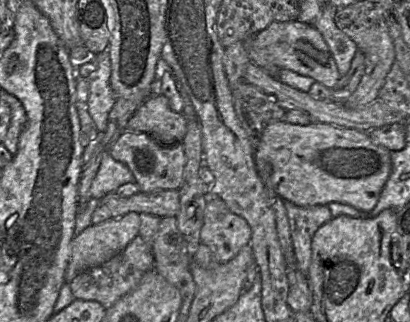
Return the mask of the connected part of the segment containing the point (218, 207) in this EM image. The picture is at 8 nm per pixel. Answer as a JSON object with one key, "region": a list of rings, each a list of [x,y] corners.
{"region":[[[208,196],[200,242],[208,246],[220,263],[230,261],[251,240],[251,228],[218,196]]]}

